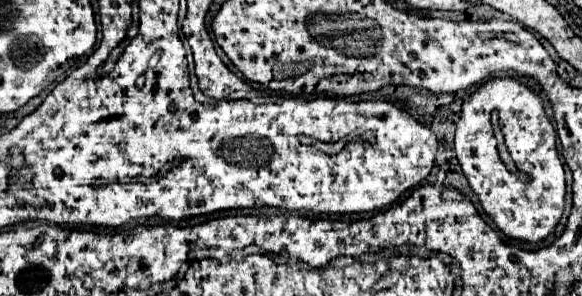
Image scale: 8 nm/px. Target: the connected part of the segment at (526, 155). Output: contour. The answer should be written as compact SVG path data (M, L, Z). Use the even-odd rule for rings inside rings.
M497 77L484 82L475 93L471 93L463 101L461 117L457 121L457 131L455 131L455 153L457 161L467 177L469 185L475 191L485 213L495 221L495 225L511 239L523 239L529 243L537 243L545 239L555 225L559 223L565 207L565 173L563 165L559 161L557 153L557 135L551 125L551 121L545 115L545 107L541 97L529 89L525 83L513 79L513 77ZM497 111L499 115L499 125L505 133L505 145L521 173L527 173L527 181L523 181L519 175L513 175L505 163L501 161L497 153L497 143L493 137L493 127L491 124L491 113Z

